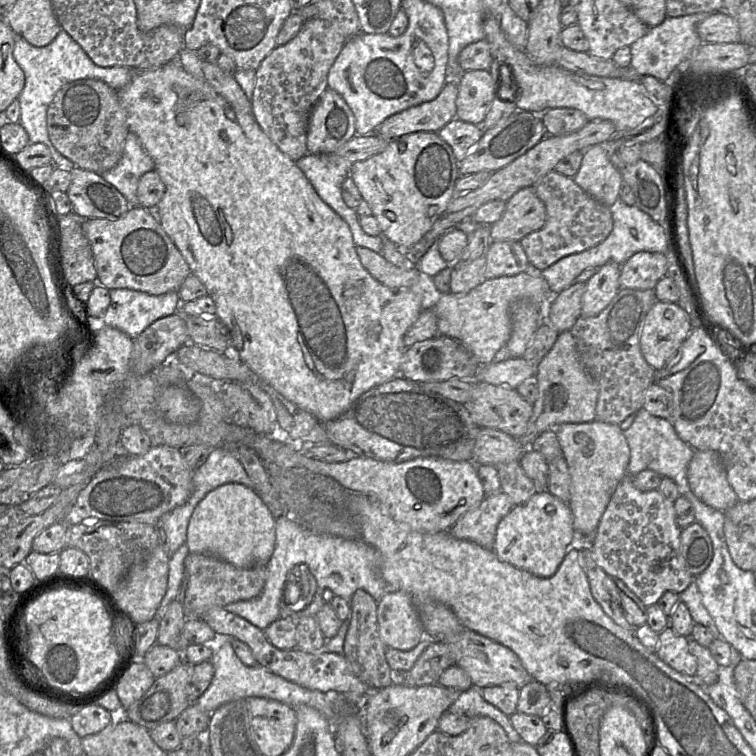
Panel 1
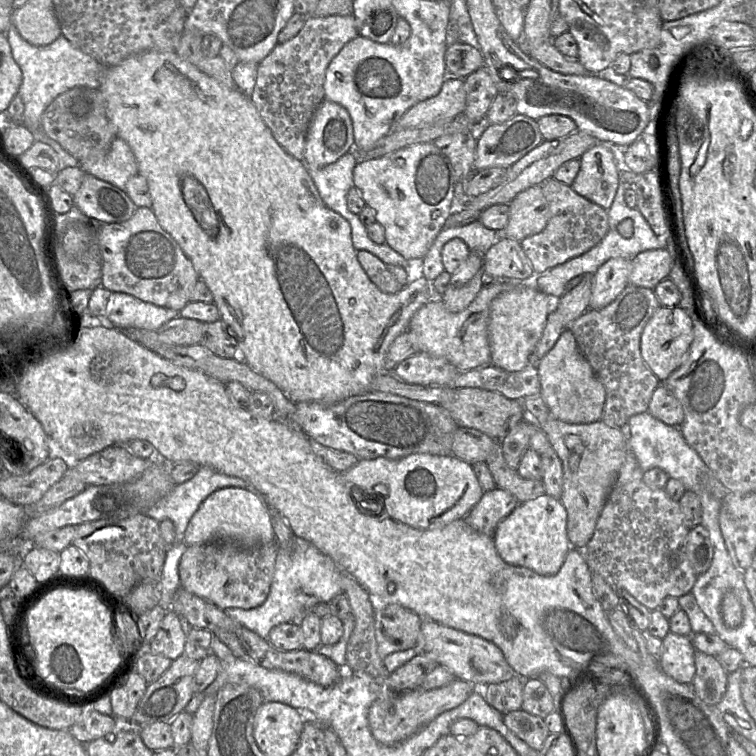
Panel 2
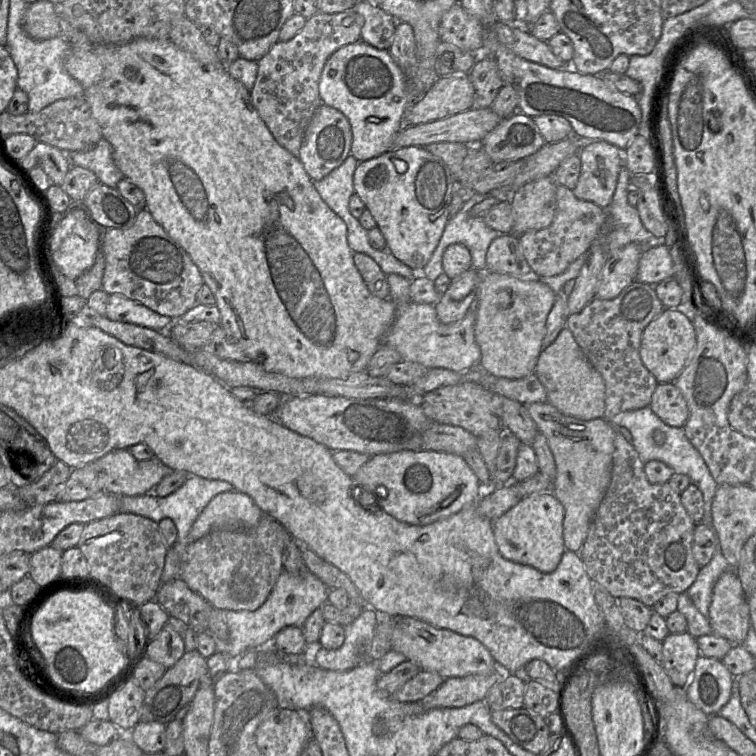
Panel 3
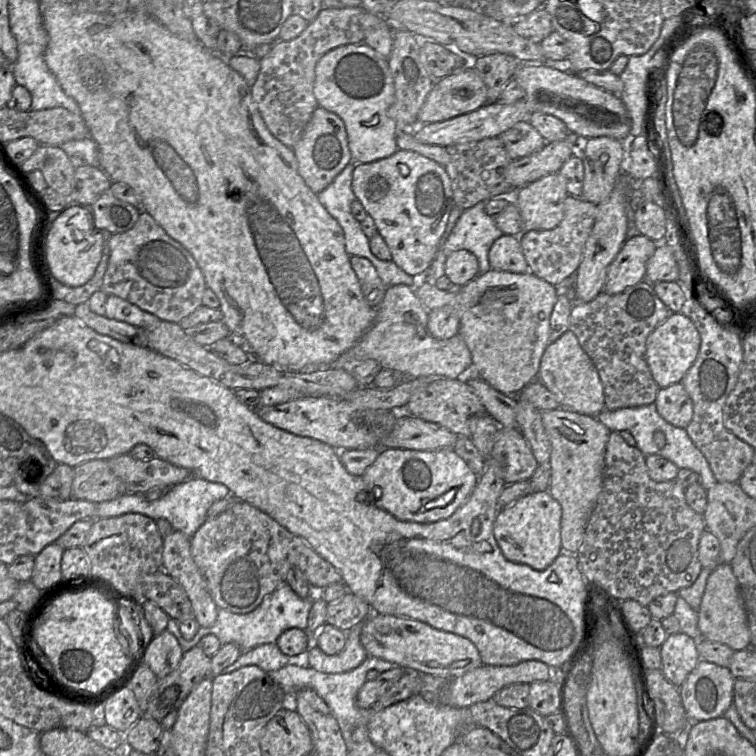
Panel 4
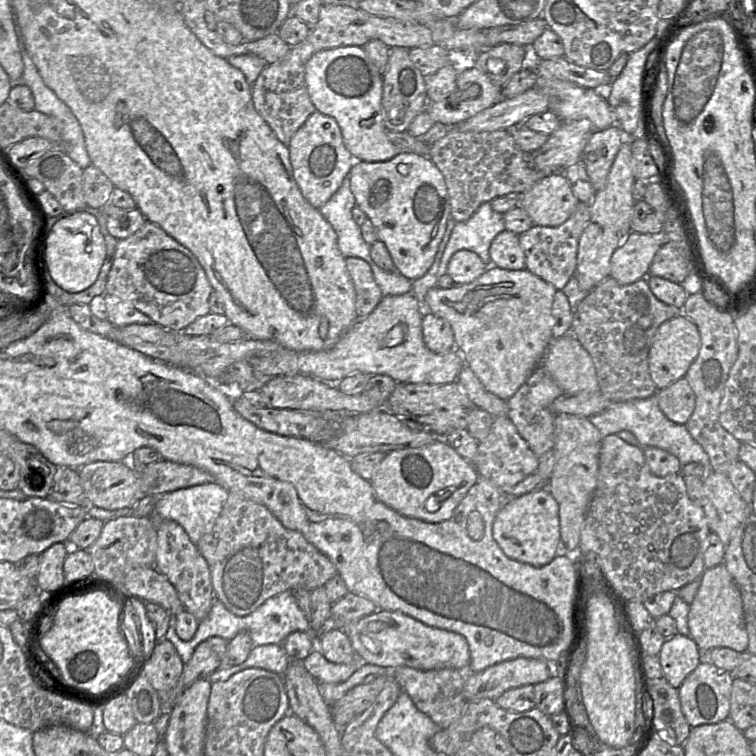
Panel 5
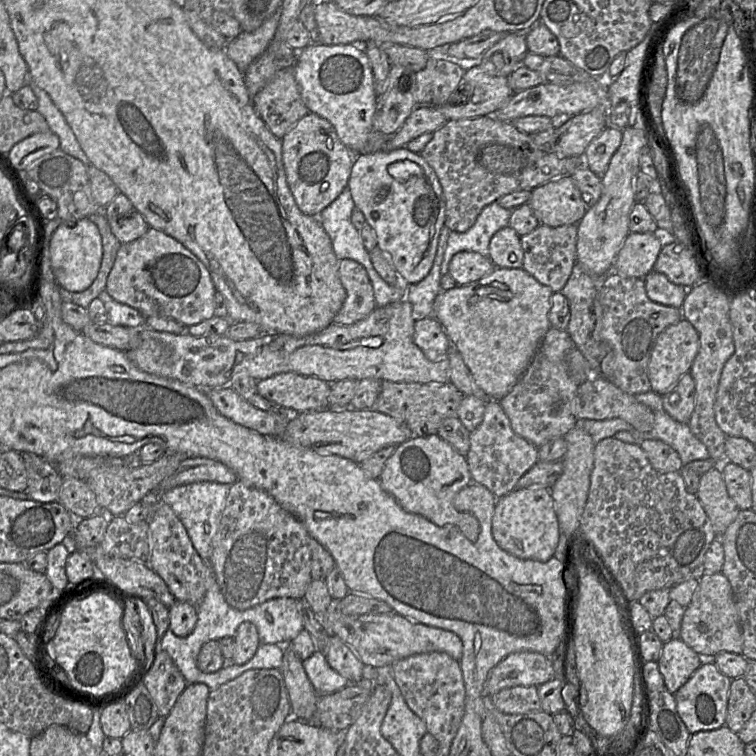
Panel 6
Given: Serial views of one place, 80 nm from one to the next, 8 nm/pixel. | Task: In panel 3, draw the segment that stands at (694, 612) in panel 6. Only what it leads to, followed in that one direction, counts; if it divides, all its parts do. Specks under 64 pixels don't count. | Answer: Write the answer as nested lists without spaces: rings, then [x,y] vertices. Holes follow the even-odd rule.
[[[732,568],[723,572],[713,587],[708,620],[712,634],[725,638],[733,645],[741,645],[747,636],[750,628],[749,607],[740,579]]]

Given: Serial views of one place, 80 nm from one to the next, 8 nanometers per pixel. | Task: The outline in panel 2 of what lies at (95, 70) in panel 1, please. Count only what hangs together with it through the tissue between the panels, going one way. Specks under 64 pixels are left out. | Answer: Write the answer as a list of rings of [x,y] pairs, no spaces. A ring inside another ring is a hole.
[[[13,24],[5,34],[11,47],[13,59],[22,72],[22,82],[18,90],[18,95],[24,104],[22,124],[31,132],[35,141],[48,144],[55,150],[62,163],[62,168],[78,167],[79,161],[45,133],[41,117],[50,103],[65,91],[77,86],[99,88],[108,66],[103,66],[85,54],[69,42],[62,33],[54,42],[46,46],[35,46],[25,41]]]

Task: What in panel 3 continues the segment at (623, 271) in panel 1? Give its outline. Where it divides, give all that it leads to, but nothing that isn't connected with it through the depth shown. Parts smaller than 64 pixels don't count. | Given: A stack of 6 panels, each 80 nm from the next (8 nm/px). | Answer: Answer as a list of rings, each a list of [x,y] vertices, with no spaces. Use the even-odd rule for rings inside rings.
[[[665,244],[643,248],[638,262],[635,281],[656,285],[673,278],[673,261]]]

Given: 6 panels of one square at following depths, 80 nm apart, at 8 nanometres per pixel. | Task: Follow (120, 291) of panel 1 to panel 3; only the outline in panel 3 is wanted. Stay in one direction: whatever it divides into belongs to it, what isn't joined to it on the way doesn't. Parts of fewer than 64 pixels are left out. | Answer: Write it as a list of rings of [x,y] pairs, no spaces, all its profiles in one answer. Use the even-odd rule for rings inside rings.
[[[109,294],[105,316],[113,321],[132,323],[155,331],[167,331],[173,319],[158,314],[122,294]]]

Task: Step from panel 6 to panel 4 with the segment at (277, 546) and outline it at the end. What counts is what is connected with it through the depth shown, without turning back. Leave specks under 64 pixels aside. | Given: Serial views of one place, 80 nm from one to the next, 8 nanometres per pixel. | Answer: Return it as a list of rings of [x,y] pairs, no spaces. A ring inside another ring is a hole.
[[[241,500],[204,522],[191,537],[191,555],[216,606],[237,614],[255,610],[264,597],[286,581],[292,566],[301,569],[315,591],[343,582],[339,571],[303,538],[291,533],[267,513]]]

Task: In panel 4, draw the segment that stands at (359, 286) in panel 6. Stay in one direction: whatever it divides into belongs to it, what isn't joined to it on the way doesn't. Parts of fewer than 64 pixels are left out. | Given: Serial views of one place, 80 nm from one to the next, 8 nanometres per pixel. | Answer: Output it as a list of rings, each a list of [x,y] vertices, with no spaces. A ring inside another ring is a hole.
[[[350,256],[350,264],[359,280],[365,301],[370,307],[377,308],[385,296],[387,287],[375,267],[368,259],[360,256]]]

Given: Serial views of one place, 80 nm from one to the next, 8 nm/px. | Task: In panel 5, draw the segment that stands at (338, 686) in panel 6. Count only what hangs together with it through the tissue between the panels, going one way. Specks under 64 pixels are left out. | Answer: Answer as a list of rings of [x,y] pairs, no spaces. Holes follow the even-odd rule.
[[[318,647],[302,661],[305,669],[318,683],[338,684],[345,682],[359,668],[361,661],[356,659],[347,664],[336,664],[328,661]]]

